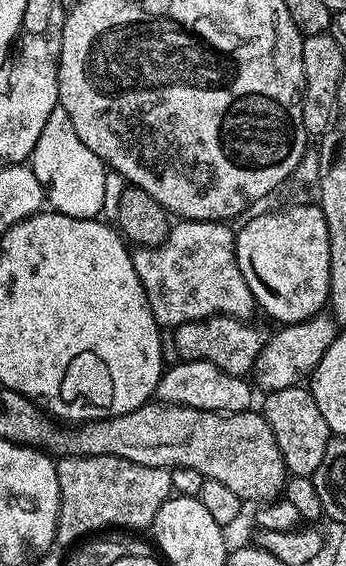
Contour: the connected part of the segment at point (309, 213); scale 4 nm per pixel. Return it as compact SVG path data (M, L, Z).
M317 203L294 204L283 212L266 212L263 216L254 216L241 229L237 229L234 237L234 249L236 250L236 262L240 266L240 274L244 274L244 282L248 282L248 290L252 290L254 303L259 309L262 308L274 320L279 320L279 325L299 324L308 318L319 315L327 307L330 298L330 255L328 254L328 222L324 222L324 210Z

